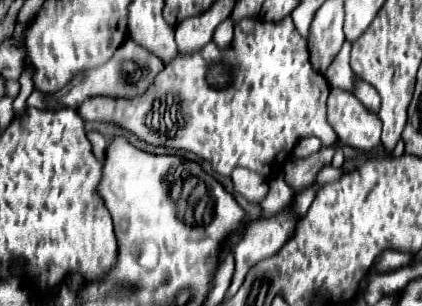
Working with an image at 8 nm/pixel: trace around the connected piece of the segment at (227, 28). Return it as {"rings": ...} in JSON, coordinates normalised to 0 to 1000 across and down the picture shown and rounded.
{"rings":[[[550,59],[531,65],[531,72],[512,92],[512,105],[507,105],[507,137],[512,137],[521,157],[531,157],[531,150],[540,150],[540,137],[550,137]]]}

